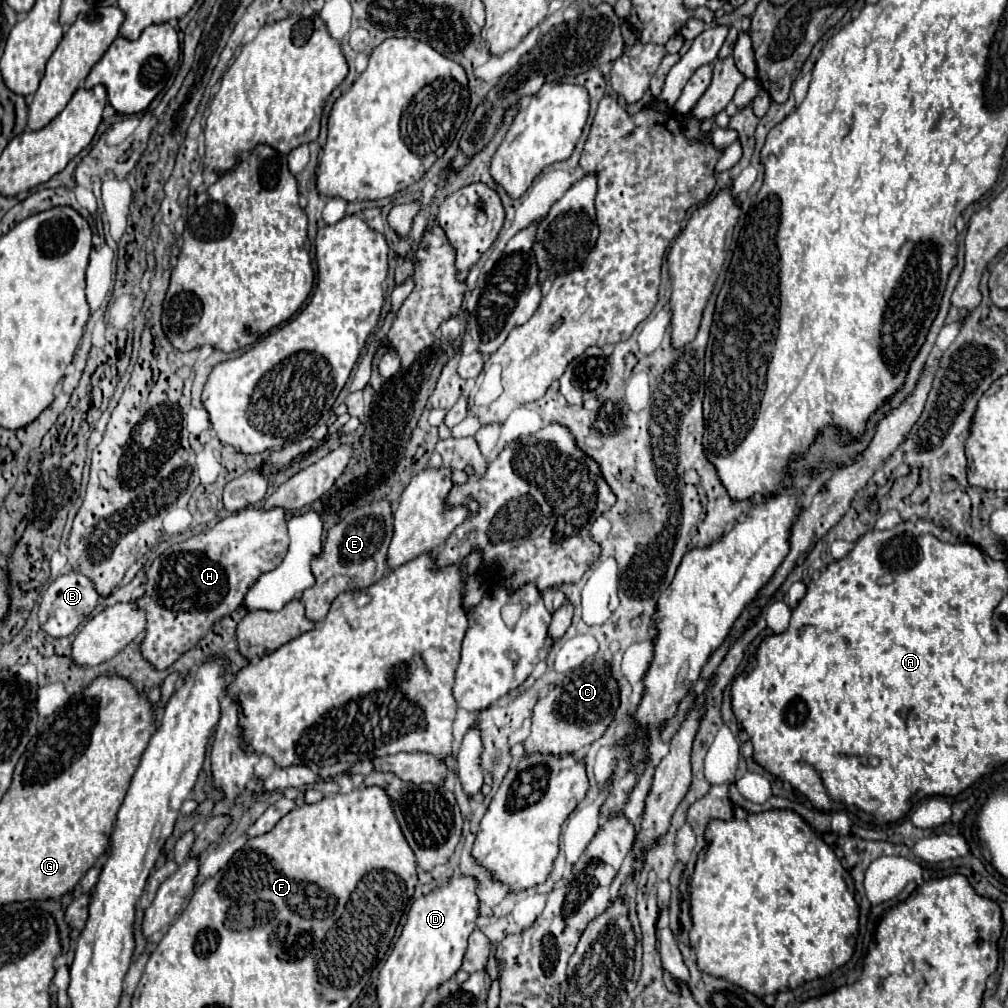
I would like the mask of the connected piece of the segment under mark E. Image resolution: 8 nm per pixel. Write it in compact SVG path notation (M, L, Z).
M378 500L364 508L358 508L358 510L350 512L344 520L340 520L334 528L330 528L320 556L312 560L312 574L316 578L316 584L312 588L304 590L304 594L300 598L300 602L306 608L306 618L318 624L326 618L330 604L338 594L348 592L348 590L364 590L364 588L372 586L374 582L378 582L386 574L386 552L388 552L390 540L392 540L392 506L386 500Z

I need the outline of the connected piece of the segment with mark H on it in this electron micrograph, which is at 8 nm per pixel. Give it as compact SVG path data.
M244 508L220 520L214 528L200 532L180 544L168 546L146 568L144 596L136 606L146 612L146 630L140 652L156 670L166 670L182 654L192 650L200 638L226 614L236 610L260 574L284 560L288 530L284 510Z

